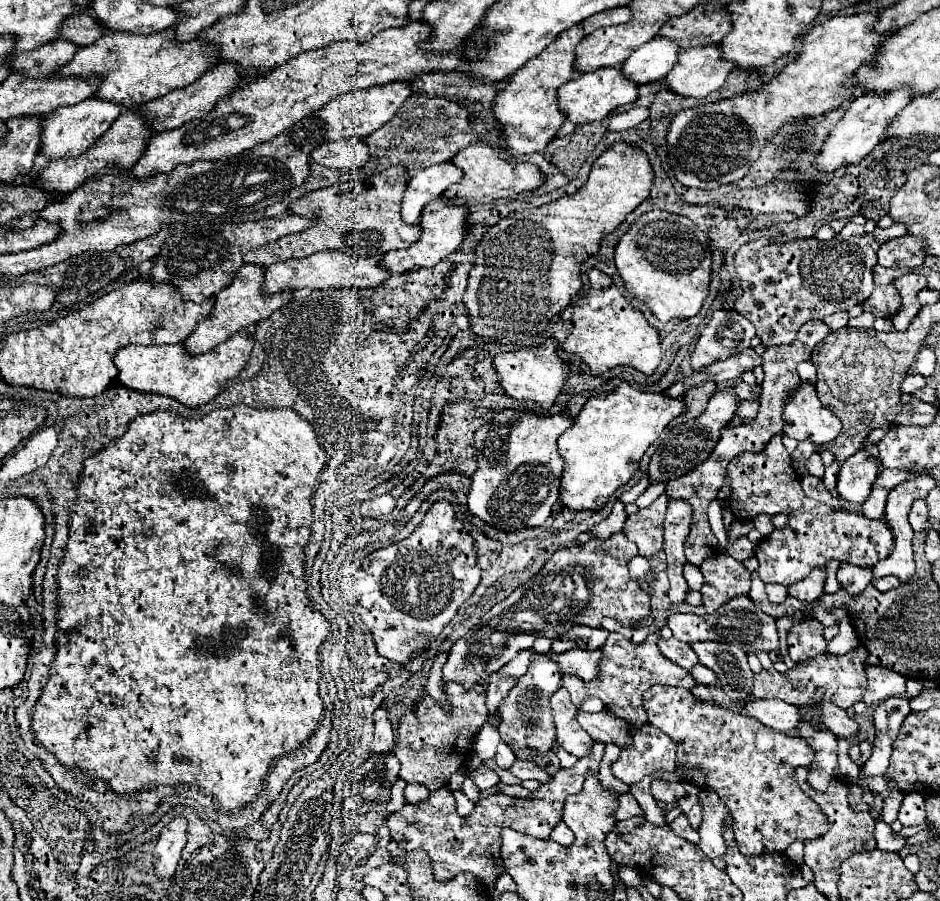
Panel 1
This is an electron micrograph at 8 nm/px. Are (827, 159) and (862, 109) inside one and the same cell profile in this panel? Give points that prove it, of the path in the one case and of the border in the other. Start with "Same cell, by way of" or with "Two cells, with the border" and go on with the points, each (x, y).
Same cell, by way of (849, 131)

